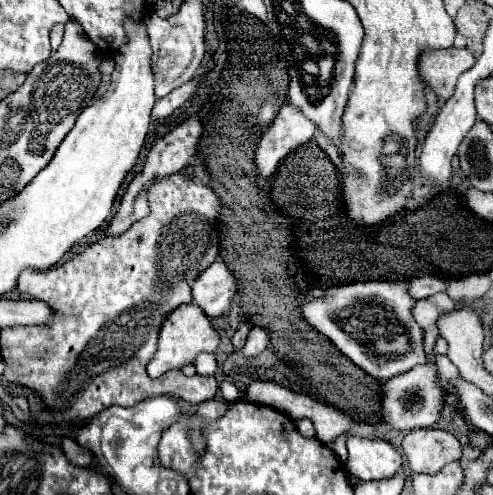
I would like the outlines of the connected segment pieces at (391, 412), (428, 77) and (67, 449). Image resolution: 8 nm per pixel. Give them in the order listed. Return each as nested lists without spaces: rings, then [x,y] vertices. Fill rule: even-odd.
[[[430,363],[414,367],[404,375],[396,375],[382,383],[382,419],[390,423],[394,429],[414,431],[418,427],[432,427],[434,421],[440,419],[444,407],[444,391],[436,375],[436,367]]]
[[[424,49],[418,57],[418,75],[438,97],[448,99],[458,77],[476,63],[468,49]]]
[[[66,437],[66,439],[62,441],[62,449],[64,449],[64,453],[68,455],[68,459],[70,459],[74,465],[90,467],[90,465],[94,463],[92,451],[88,451],[86,447],[80,447],[72,437]]]

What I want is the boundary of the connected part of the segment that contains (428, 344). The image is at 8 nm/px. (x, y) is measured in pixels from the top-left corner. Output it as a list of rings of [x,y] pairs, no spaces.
[[[436,293],[430,295],[428,299],[418,299],[416,305],[412,307],[412,315],[416,319],[416,323],[420,323],[420,329],[424,331],[424,347],[426,347],[426,355],[432,357],[434,353],[434,341],[438,337],[438,329],[436,329],[436,319],[454,309],[454,301],[448,297],[448,293]]]

